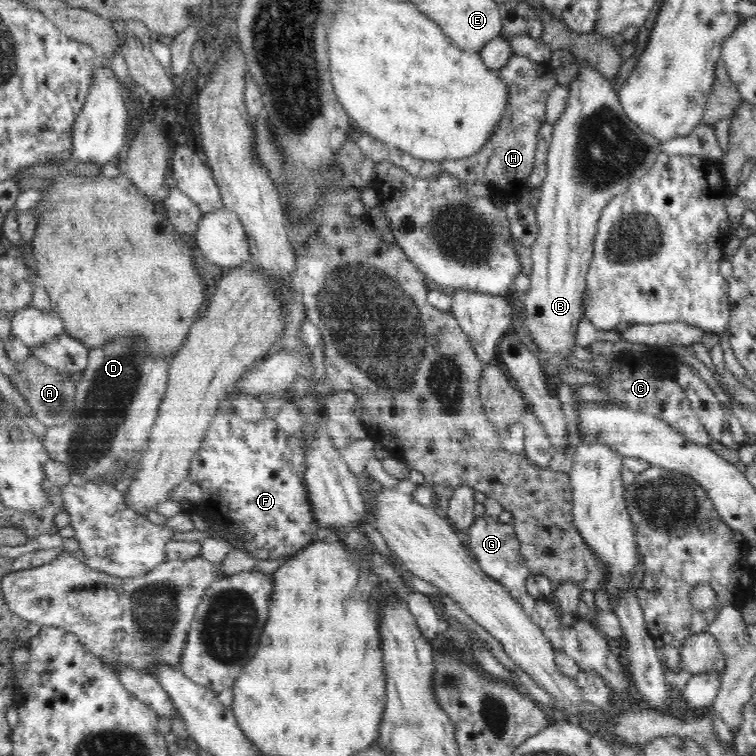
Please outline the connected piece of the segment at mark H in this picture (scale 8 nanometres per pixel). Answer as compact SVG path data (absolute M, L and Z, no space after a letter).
M512 55L498 71L508 87L510 104L504 118L500 118L500 124L496 124L493 133L478 152L458 160L440 162L418 159L400 149L391 148L387 159L414 176L428 178L438 174L450 175L460 181L486 184L492 191L505 197L520 194L522 186L527 186L528 178L534 170L534 153L538 141L536 134L540 126L547 122L548 93L557 85L557 80L548 63L536 63L520 55Z

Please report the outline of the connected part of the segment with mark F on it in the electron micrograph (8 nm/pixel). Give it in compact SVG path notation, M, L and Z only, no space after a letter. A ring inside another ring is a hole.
M221 409L192 459L188 479L171 493L169 500L180 502L182 513L198 513L212 518L214 525L210 530L220 532L218 538L248 540L245 543L230 542L232 549L252 552L259 560L294 555L313 542L312 537L317 530L316 519L308 503L308 487L304 483L306 459L300 444L298 436L282 432L274 419L267 417L250 422L241 419L232 409Z

